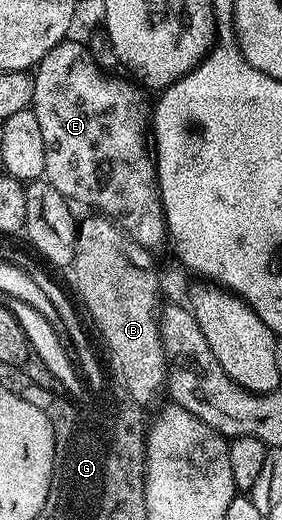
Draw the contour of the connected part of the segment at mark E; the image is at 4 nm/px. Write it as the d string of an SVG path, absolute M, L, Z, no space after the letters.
M67 39L58 42L35 66L32 110L38 115L42 143L46 143L44 177L63 197L94 205L98 208L95 210L113 218L145 249L156 251L160 244L165 244L166 226L156 183L156 165L150 152L150 109L144 106L145 94L139 84L116 76L107 75L95 65L87 44Z

